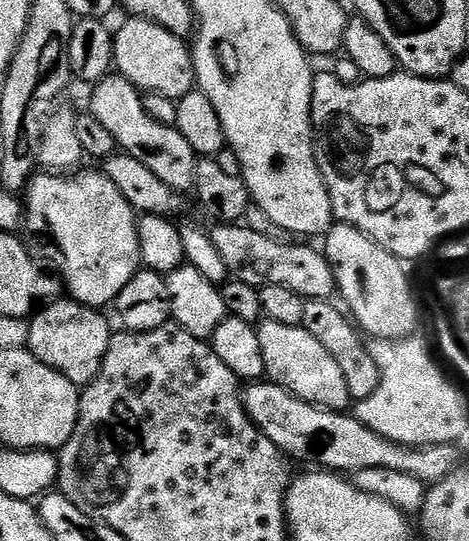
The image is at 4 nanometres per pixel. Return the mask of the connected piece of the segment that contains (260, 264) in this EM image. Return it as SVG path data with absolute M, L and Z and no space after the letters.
M240 223L217 224L211 235L215 250L219 252L223 262L227 262L230 277L239 282L247 282L247 286L258 290L268 284L283 286L295 294L305 297L306 301L329 300L337 292L337 279L333 276L333 268L325 257L324 251L308 248L308 243L280 244L253 228L241 228Z

